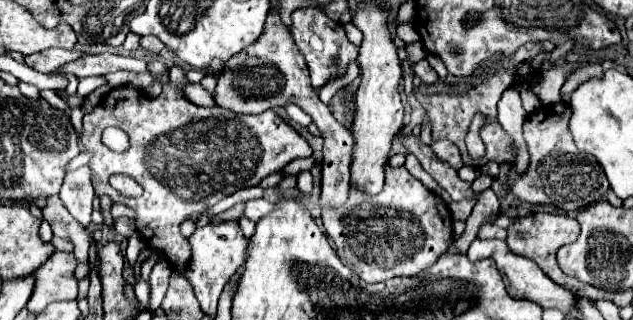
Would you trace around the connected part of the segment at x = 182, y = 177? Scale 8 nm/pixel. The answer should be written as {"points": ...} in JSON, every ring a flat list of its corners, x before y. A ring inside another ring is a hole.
{"points":[[181,66,171,68,171,78,167,84,163,84,163,92,159,98,149,98,141,90,133,86,125,88,113,88,109,98,95,108,91,114,83,116,83,146,87,150,93,150,93,160,89,162,91,168,91,180,95,186,95,192,99,196,107,194,113,202,125,204,135,212,135,226,137,232,149,242,151,248,165,252,169,264,177,268,179,272,185,270,191,246,187,238,179,236,181,222,195,212,203,212,215,202,219,202,223,196,233,194,235,190,257,186,265,176,281,170,285,164,289,164,295,158,311,156,309,144,287,124,283,122,273,110,265,110,261,114,235,114,225,108,203,108,187,100,183,94,183,86,187,86,189,80,185,76,185,70],[117,126,129,136,129,148,125,152,113,152,101,142,101,134,105,128],[113,174,127,174,135,178,143,186,143,196,139,198,123,198,119,192,115,192,109,184,109,176]]}

